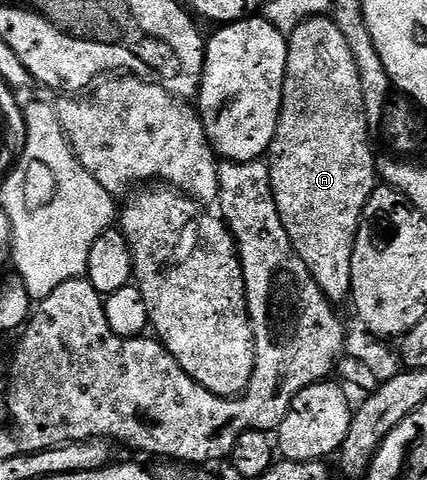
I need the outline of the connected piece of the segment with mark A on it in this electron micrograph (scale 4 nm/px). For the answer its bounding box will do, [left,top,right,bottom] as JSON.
[265,16,377,303]

